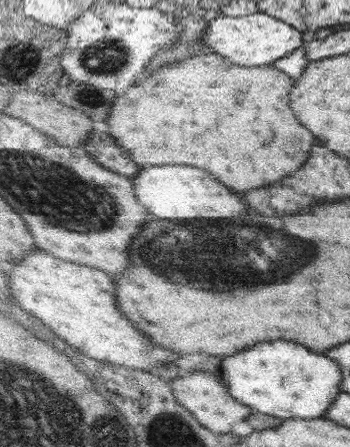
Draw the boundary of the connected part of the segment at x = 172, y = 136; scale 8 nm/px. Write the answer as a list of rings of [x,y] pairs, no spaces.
[[[209,53],[163,67],[145,79],[145,83],[131,87],[127,95],[115,101],[111,117],[104,123],[118,146],[126,149],[130,158],[144,168],[175,163],[200,167],[235,192],[245,193],[278,184],[309,159],[315,137],[299,123],[293,108],[289,107],[289,93],[294,87],[295,81],[273,65],[241,67],[225,56]]]

